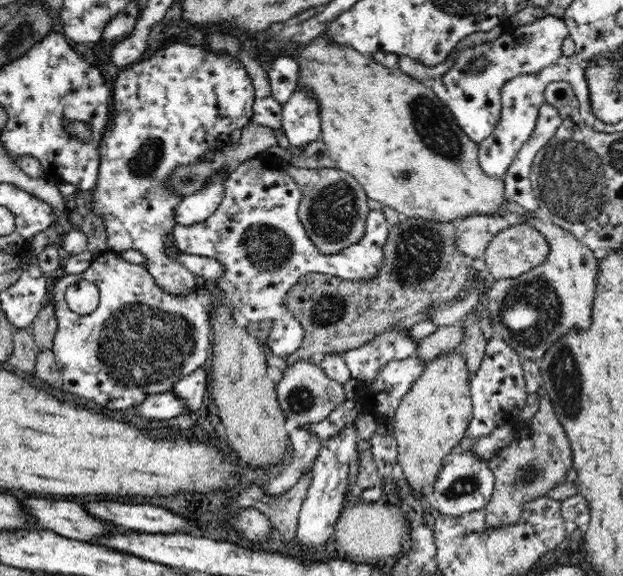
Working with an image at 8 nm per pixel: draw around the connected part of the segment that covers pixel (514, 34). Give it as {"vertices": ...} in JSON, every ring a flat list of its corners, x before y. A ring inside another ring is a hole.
{"vertices":[[545,16,533,23,528,23,522,26,508,26,497,39,489,42,484,42,479,45,473,45,460,49,456,55,453,55,452,67,440,78,434,78,428,82,430,88,437,94,437,97,454,115,459,128,475,143,483,142,487,137,490,137,497,128,502,112,502,102,499,100,499,91,501,87,511,81,517,75,533,74,537,71,545,69,545,67,557,63,557,60,562,55,563,40,569,36,568,27,562,18,555,16],[481,57,487,60,485,71,472,73,466,71,466,65,475,58]]}

